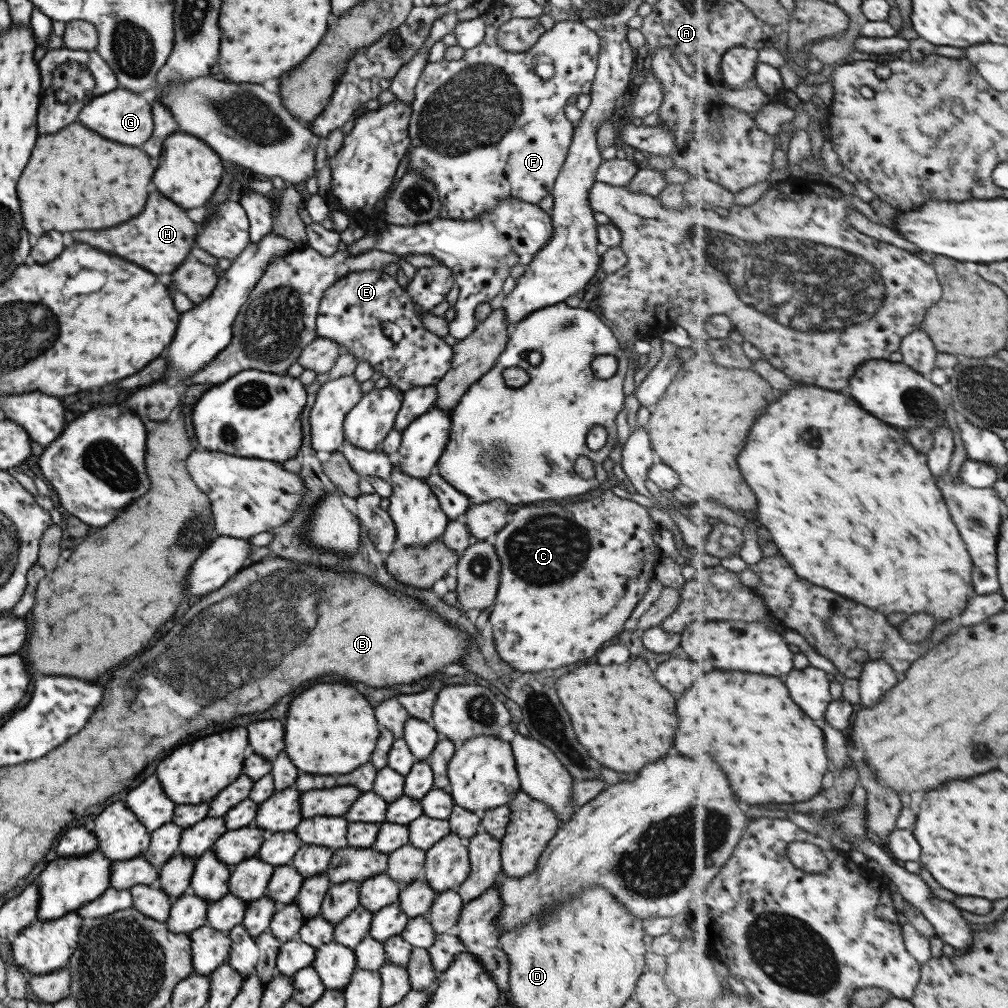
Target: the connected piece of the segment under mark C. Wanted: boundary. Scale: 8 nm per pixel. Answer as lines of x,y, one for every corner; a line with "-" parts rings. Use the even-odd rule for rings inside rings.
609,489
601,492
599,496
591,496
591,498
583,498
583,500
575,500
575,502
561,504
561,502
539,501
537,504
513,508
507,522
490,539
500,562
495,602
489,608
491,610
491,614
489,614
491,632
493,632
495,650
497,650
499,658
503,662
507,662
509,668
515,668
521,672
539,672
539,670
561,668
561,666
567,666
567,664
593,656
603,646
603,642
611,640
613,636
617,636
623,630
623,622
629,618
629,614
641,600
648,589
650,580
656,576
654,568
661,554
654,543
653,534
659,528
658,524
649,517
645,507
629,499
617,497

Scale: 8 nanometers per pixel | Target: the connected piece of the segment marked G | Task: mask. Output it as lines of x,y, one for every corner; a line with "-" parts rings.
118,87
106,92
83,105
79,114
75,116
79,124
87,126
89,130
105,136
107,140
127,144
127,146
139,146
143,144
152,133
152,114
149,104
140,96
140,93

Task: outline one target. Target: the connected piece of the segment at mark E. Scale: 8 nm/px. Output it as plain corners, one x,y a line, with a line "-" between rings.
443,265
417,268
407,289
401,289
395,279
379,270
358,270
338,278
321,297
315,318
315,334
337,342
342,352
351,353
359,361
365,361
373,372
381,372
388,380
388,386
399,389
403,394
415,387
433,386
447,373
451,365
452,348
443,338
437,337
421,325
419,313
430,313
445,299
451,290
454,278

